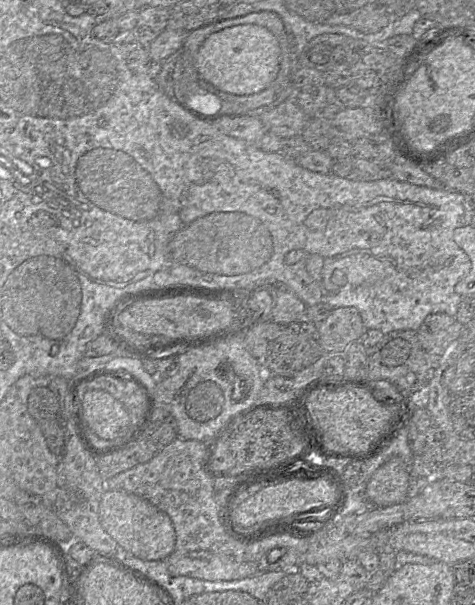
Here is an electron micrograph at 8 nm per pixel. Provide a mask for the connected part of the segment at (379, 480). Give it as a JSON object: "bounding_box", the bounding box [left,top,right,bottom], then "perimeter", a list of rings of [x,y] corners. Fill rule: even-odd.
{"bounding_box":[366,456,410,507],"perimeter":[[[399,456],[390,458],[370,477],[366,497],[373,507],[388,507],[404,502],[409,487],[410,465]]]}

